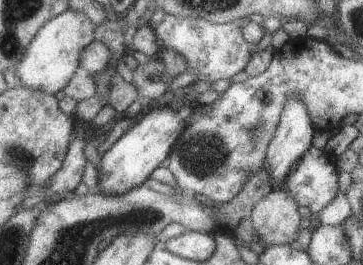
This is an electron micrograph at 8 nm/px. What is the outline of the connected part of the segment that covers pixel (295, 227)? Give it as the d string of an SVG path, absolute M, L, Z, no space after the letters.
M284 187L271 188L262 199L256 201L251 211L252 227L264 246L272 244L284 244L288 246L292 241L296 241L301 229L300 225L298 225L300 220L301 217L300 213L298 213L297 203Z

